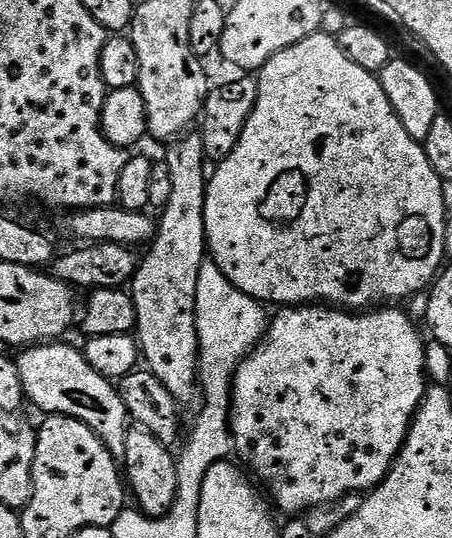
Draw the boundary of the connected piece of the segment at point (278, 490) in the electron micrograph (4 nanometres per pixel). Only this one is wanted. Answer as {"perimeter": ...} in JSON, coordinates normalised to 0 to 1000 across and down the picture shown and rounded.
{"perimeter":[[[675,565],[670,569],[642,569],[617,578],[619,586],[613,587],[611,593],[595,597],[588,606],[588,619],[582,628],[577,628],[573,639],[558,649],[553,656],[549,656],[533,671],[531,680],[522,688],[520,699],[513,703],[513,736],[509,742],[509,812],[513,816],[513,827],[518,831],[520,842],[527,846],[531,842],[529,857],[538,861],[542,868],[569,890],[571,887],[584,894],[582,909],[591,913],[595,911],[602,916],[600,931],[606,935],[611,931],[608,946],[613,950],[631,948],[637,954],[637,959],[664,959],[670,948],[690,948],[697,941],[717,941],[723,933],[743,933],[750,926],[761,926],[768,918],[796,918],[803,920],[808,914],[821,914],[832,909],[834,903],[847,896],[850,887],[867,875],[867,862],[876,857],[878,851],[885,849],[885,836],[894,829],[894,822],[903,814],[905,803],[912,801],[912,784],[920,777],[920,768],[925,766],[925,758],[934,751],[934,743],[938,742],[938,727],[947,723],[951,716],[951,704],[947,704],[947,665],[938,660],[938,628],[940,623],[934,619],[929,623],[929,613],[923,600],[916,597],[909,584],[903,582],[900,574],[887,572],[885,576],[876,565],[850,565],[838,572],[816,574],[812,580],[781,580],[777,576],[763,576],[759,572],[746,572],[732,565]]]}

